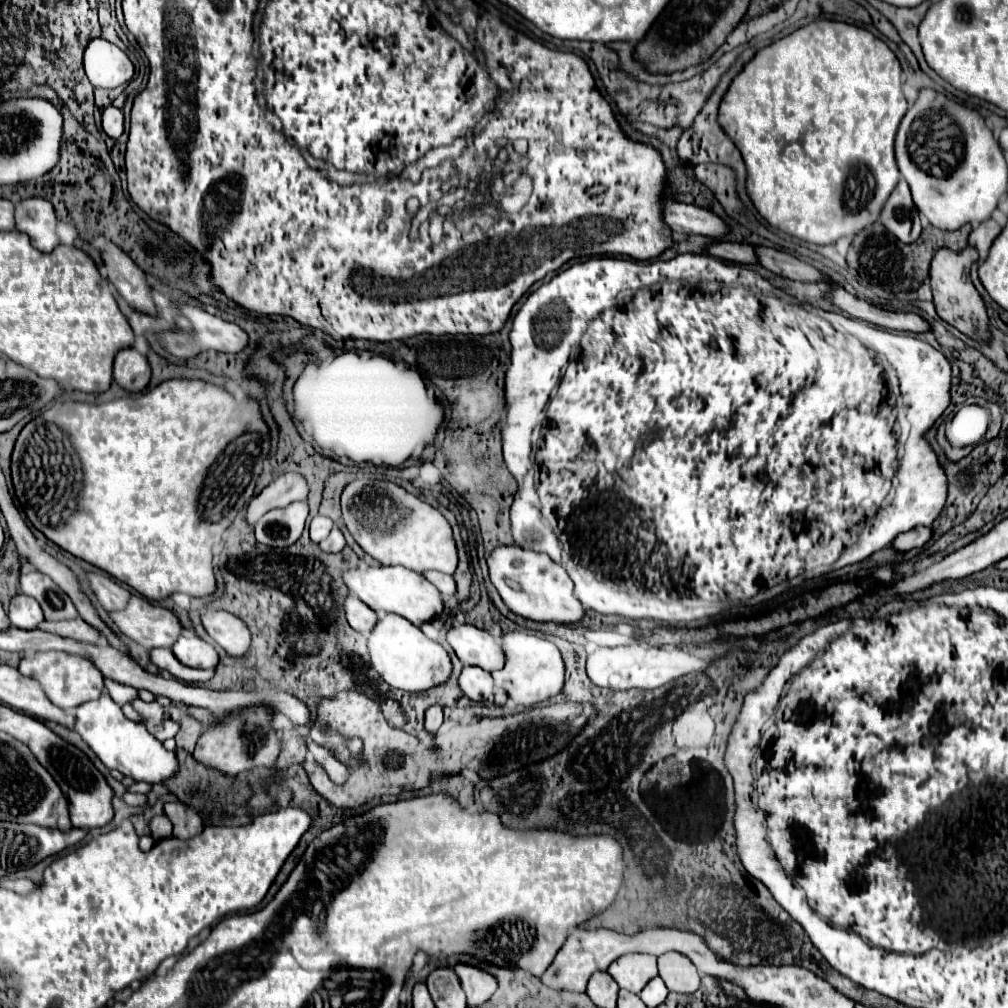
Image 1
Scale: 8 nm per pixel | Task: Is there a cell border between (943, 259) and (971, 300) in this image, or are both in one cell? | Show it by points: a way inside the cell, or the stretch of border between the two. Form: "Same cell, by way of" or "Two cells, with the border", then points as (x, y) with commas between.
Same cell, by way of (953, 280)

